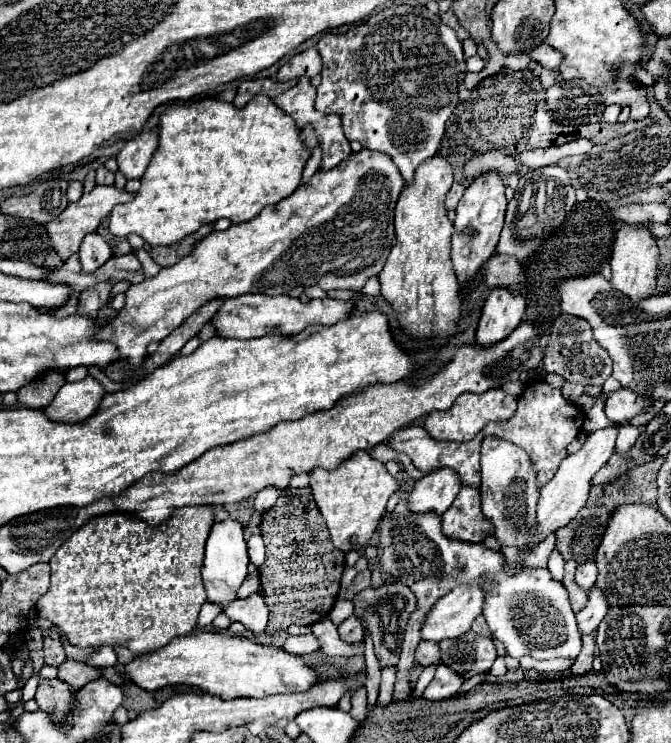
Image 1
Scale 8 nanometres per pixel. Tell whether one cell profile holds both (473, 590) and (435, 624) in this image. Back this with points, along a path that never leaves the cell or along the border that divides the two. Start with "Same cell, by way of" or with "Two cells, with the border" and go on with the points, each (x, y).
Same cell, by way of (467, 593)

